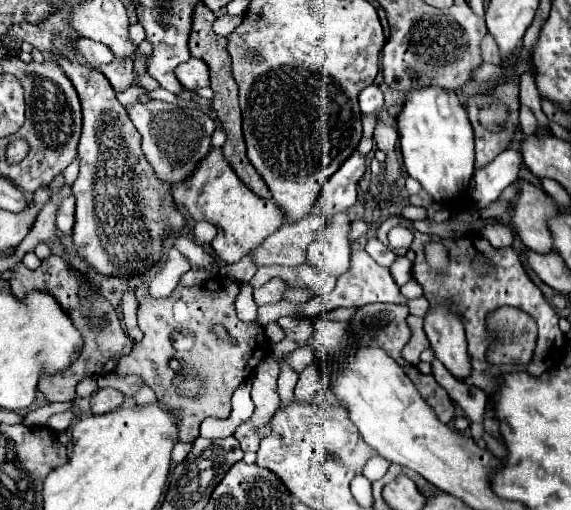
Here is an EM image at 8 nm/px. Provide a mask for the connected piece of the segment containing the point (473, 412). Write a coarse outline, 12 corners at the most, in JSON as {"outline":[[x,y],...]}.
{"outline":[[440,360],[432,376],[470,418],[472,438],[484,434],[486,394],[458,382]]}

